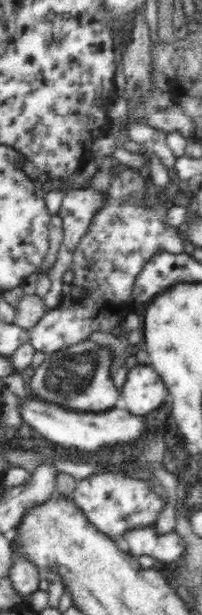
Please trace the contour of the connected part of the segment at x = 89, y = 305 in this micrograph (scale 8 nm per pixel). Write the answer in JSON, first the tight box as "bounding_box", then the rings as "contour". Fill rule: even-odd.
{"bounding_box":[28,155,185,354],"contour":[[[111,155],[106,156],[84,185],[108,192],[110,199],[106,207],[98,211],[90,225],[90,233],[86,233],[74,253],[70,270],[75,277],[69,295],[63,295],[62,304],[48,310],[38,325],[28,332],[29,343],[36,352],[52,354],[89,340],[94,332],[112,333],[115,327],[121,325],[122,317],[132,311],[129,301],[131,287],[146,263],[162,251],[184,253],[185,241],[180,229],[164,225],[163,217],[168,206],[151,207],[141,201],[149,185],[148,180],[132,168],[124,169],[119,175],[112,174],[112,169],[118,166],[111,160]],[[146,204],[151,208],[144,208]]]}

